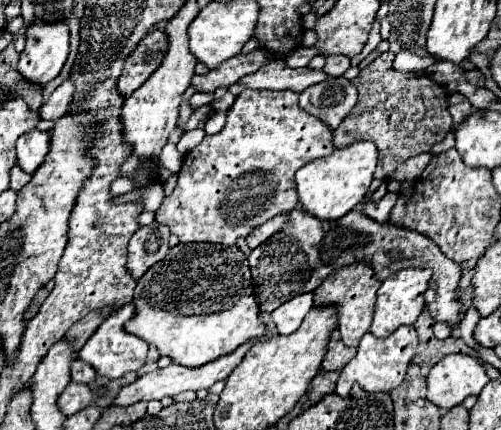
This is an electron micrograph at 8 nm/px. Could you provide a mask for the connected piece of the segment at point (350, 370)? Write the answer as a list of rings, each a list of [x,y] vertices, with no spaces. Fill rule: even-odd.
[[[412,325],[400,327],[398,331],[392,333],[392,337],[386,337],[386,339],[378,339],[372,333],[366,333],[358,345],[356,357],[342,369],[340,379],[336,383],[336,393],[340,397],[348,397],[354,381],[368,393],[388,393],[396,389],[404,381],[406,367],[412,361],[416,347],[418,347],[418,335]]]

